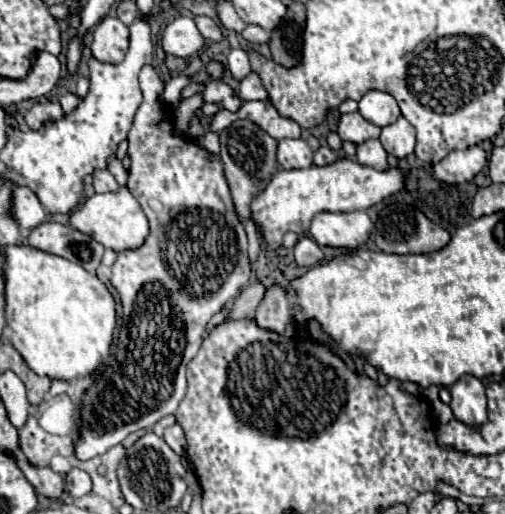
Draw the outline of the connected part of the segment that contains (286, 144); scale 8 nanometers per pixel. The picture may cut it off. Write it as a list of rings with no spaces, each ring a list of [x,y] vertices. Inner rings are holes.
[[[284,138],[276,148],[276,162],[282,168],[308,168],[312,166],[312,156],[314,152],[302,138]]]

